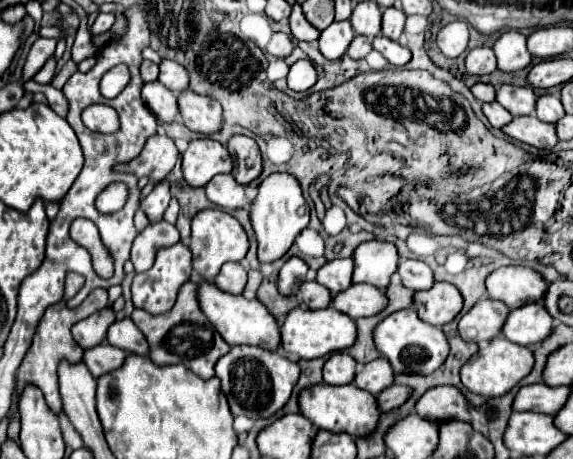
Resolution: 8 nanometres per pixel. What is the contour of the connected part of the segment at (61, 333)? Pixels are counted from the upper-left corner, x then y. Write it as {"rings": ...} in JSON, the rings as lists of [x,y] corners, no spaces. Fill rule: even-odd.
{"rings":[[[97,290],[97,292],[91,292],[91,296],[87,296],[87,300],[83,300],[83,304],[73,308],[73,310],[69,310],[63,302],[55,304],[53,308],[47,308],[47,312],[45,312],[45,316],[39,322],[39,328],[35,332],[35,340],[31,344],[31,350],[27,352],[23,364],[19,366],[19,372],[17,372],[17,396],[21,396],[21,392],[23,392],[23,388],[27,384],[33,384],[43,392],[45,402],[51,408],[51,412],[55,412],[57,416],[63,412],[61,394],[59,394],[59,380],[57,380],[57,366],[59,366],[61,360],[67,360],[71,364],[77,364],[77,362],[83,360],[83,350],[75,344],[75,340],[71,336],[71,326],[75,322],[99,312],[105,306],[107,306],[107,292]]]}

